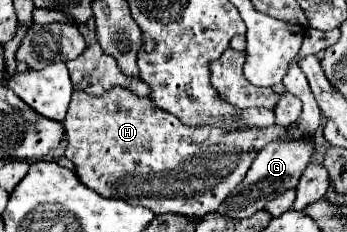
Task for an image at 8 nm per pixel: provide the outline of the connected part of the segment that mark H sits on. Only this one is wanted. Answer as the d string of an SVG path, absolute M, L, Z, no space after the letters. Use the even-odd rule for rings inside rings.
M297 61L291 63L287 75L283 77L283 85L287 91L297 95L303 101L303 113L299 121L291 127L255 127L255 129L241 129L241 131L225 131L219 127L185 127L175 115L161 111L149 99L133 95L133 91L123 87L113 87L101 97L87 95L85 91L75 91L69 103L67 117L63 121L67 151L65 157L75 163L75 173L79 179L105 197L121 197L129 205L143 205L153 209L155 215L163 213L179 213L179 215L205 215L213 213L221 201L233 191L233 187L245 177L247 169L251 167L253 159L269 141L289 141L289 139L311 139L321 125L321 111L313 93L309 91L309 83L299 69Z

